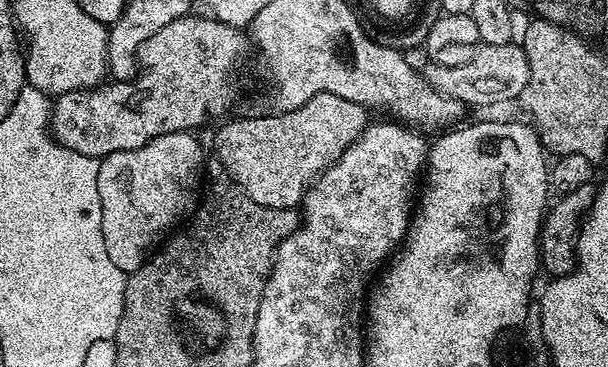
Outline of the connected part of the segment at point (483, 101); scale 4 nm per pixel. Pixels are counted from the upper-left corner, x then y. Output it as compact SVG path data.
M520 43L481 44L466 63L460 63L457 66L428 63L425 66L423 66L422 72L424 78L430 83L430 87L434 87L434 91L438 91L450 99L461 101L466 107L492 105L499 97L504 97L507 93L519 98L528 88L530 63L524 54L524 46Z

